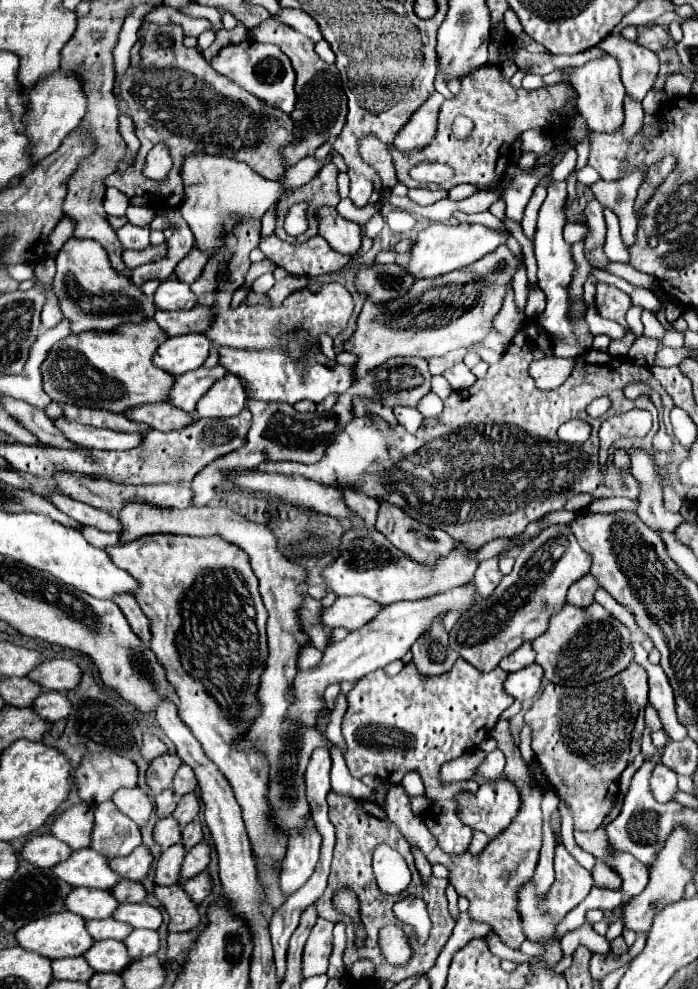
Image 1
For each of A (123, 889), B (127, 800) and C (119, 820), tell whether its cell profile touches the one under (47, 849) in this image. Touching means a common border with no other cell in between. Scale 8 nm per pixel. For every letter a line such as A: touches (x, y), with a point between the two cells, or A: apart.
A: apart
B: apart
C: apart

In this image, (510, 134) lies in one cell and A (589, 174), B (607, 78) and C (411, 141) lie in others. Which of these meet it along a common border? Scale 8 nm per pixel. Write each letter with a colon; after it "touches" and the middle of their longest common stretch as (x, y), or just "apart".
A: apart
B: touches (576, 92)
C: touches (428, 143)

